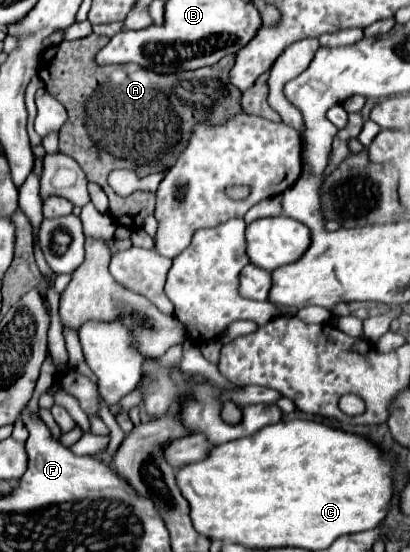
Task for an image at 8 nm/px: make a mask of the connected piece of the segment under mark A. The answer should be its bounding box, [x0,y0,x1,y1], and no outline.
[38,33,242,231]

